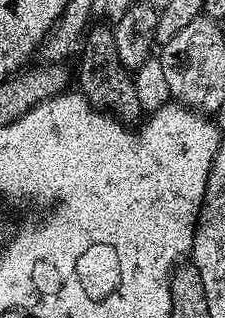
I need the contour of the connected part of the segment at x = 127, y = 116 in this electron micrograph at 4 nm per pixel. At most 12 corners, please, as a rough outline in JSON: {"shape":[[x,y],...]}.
{"shape":[[113,26],[88,27],[75,72],[87,101],[126,124],[142,117]]}

